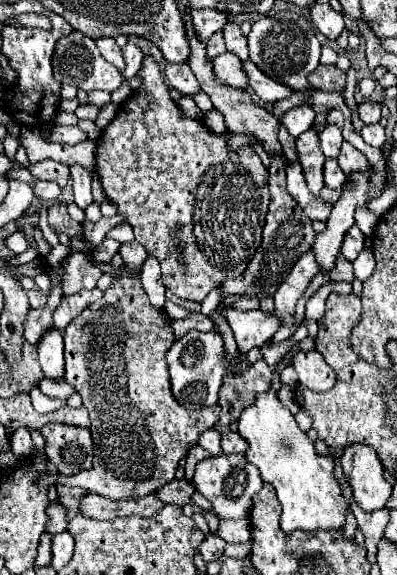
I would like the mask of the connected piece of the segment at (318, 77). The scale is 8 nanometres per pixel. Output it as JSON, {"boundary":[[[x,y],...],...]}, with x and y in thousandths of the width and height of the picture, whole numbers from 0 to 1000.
{"boundary":[[[804,113],[804,117],[778,130],[778,144],[783,144],[793,155],[829,158],[829,162],[854,162],[854,158],[869,155],[874,130],[869,130],[869,123],[859,123],[849,113]]]}

